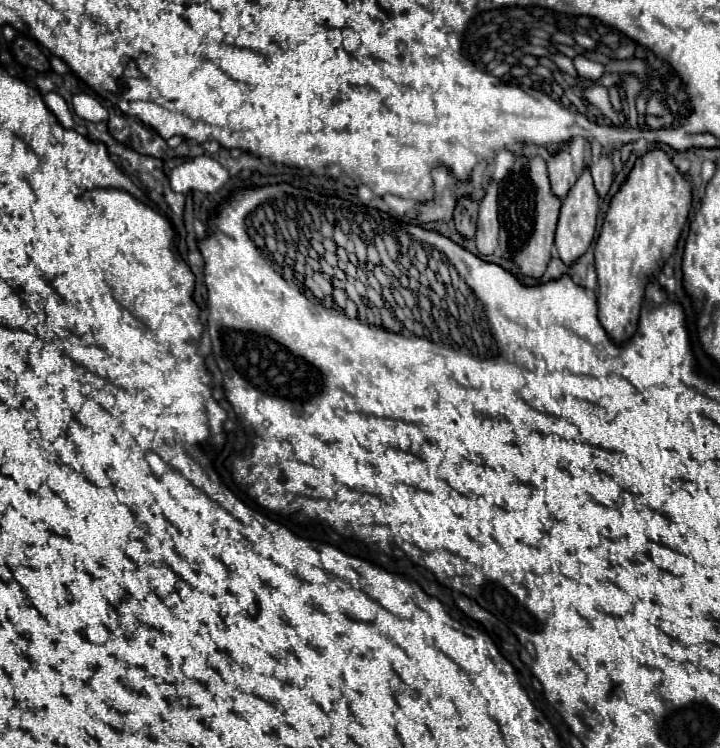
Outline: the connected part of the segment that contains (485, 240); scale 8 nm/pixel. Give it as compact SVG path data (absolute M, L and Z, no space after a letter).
M491 179L485 197L479 203L479 221L477 221L477 249L481 255L491 255L497 249L499 237L499 219L497 219L497 181Z

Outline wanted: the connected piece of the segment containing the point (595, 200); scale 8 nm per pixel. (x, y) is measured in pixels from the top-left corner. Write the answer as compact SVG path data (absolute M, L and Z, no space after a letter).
M585 167L581 177L577 179L577 183L569 189L567 197L563 199L561 215L559 215L559 223L557 223L557 233L555 233L555 245L559 249L559 257L567 265L571 265L577 257L581 257L587 251L589 243L593 241L597 213L599 213L599 195L597 195L597 189L593 185L591 171Z

